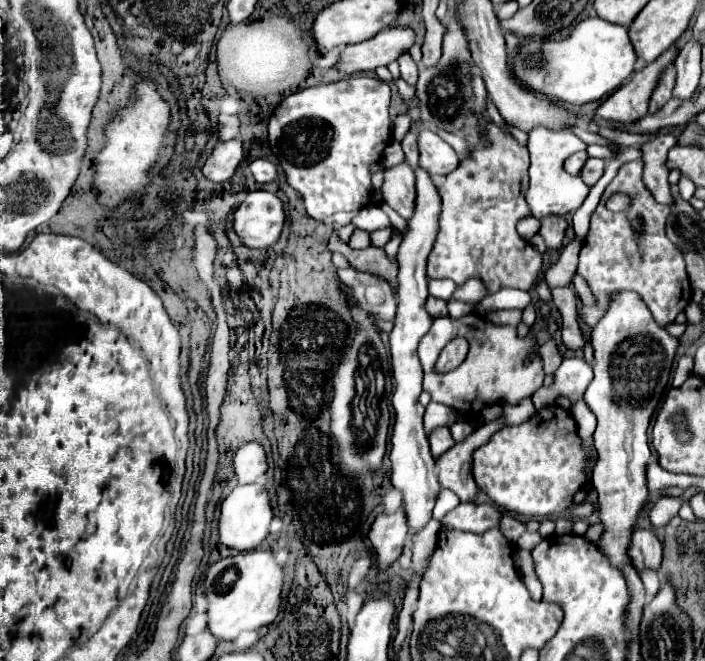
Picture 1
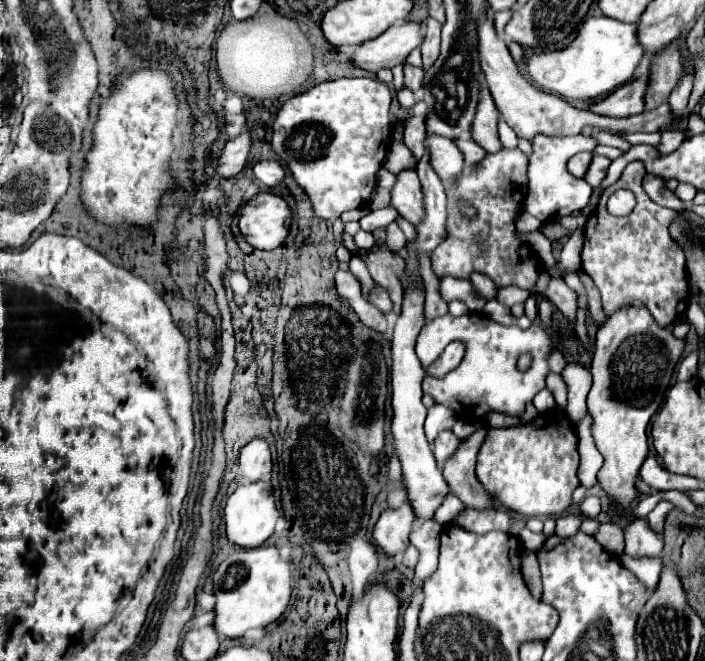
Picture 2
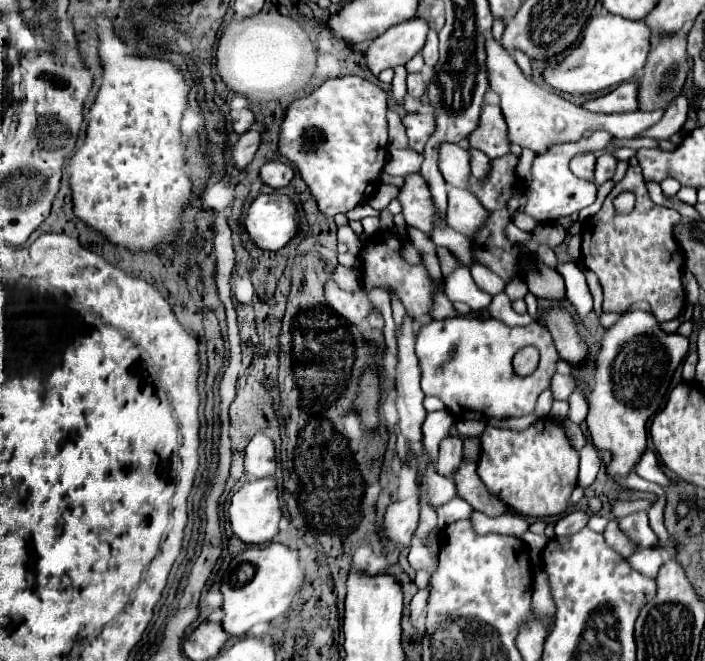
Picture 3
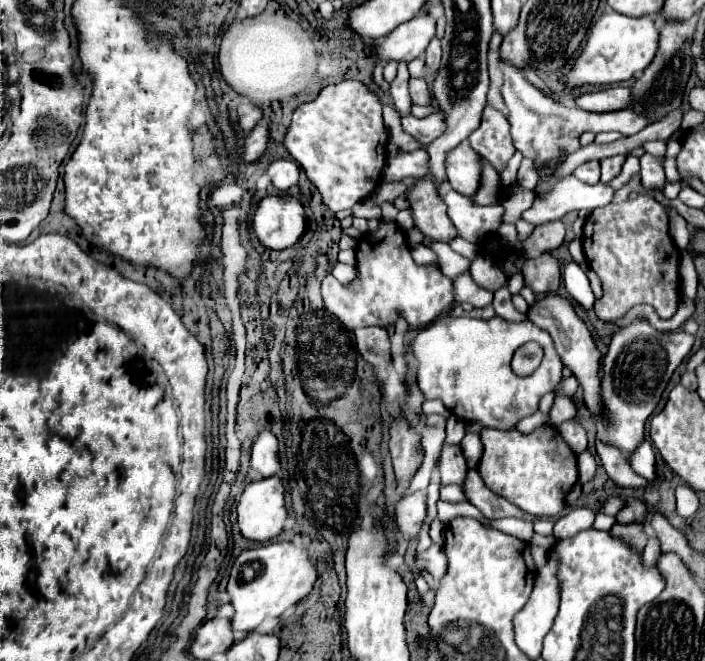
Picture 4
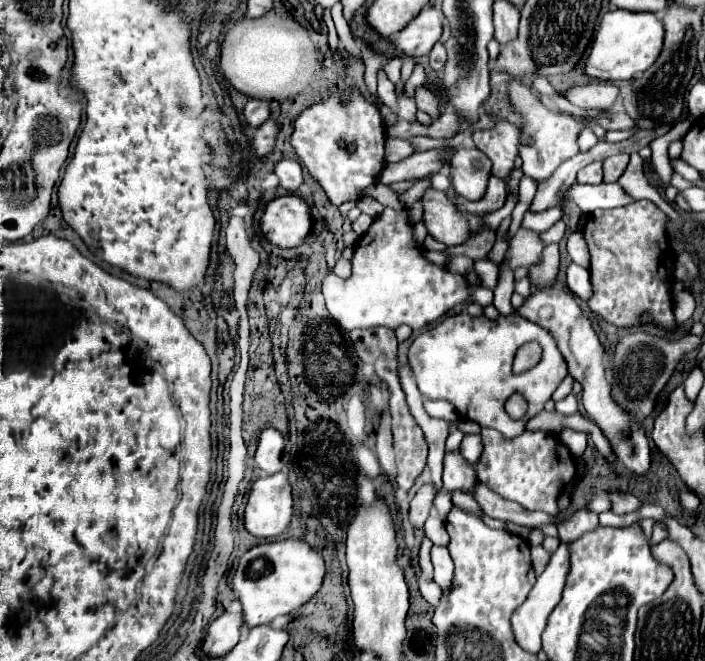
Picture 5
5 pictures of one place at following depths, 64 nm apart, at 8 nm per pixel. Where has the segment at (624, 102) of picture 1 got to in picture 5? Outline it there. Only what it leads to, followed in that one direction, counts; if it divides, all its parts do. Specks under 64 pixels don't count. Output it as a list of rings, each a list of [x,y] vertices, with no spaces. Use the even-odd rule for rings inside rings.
[[[586,84],[586,86],[574,86],[566,90],[564,98],[576,106],[582,108],[596,108],[596,110],[610,110],[612,104],[616,102],[618,88],[614,84]]]

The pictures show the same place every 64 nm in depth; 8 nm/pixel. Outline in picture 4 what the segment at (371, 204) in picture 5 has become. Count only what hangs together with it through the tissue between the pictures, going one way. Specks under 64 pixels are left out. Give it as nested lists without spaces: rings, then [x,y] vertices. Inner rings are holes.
[[[358,202],[354,208],[352,208],[352,214],[354,216],[358,216],[358,218],[366,218],[366,220],[370,220],[370,218],[380,218],[382,216],[382,210],[380,210],[380,206],[372,206],[372,204],[368,204],[368,202]]]

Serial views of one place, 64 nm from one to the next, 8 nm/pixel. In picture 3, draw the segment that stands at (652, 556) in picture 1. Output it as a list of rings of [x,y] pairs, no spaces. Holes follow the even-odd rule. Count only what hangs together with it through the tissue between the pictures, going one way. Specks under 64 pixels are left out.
[[[646,510],[622,518],[622,530],[638,544],[638,550],[658,544],[656,534],[648,528],[648,512]]]

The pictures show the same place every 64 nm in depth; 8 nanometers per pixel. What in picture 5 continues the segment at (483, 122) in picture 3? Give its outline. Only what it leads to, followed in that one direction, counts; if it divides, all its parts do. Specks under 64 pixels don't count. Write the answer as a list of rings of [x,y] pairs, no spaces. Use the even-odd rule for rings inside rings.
[[[496,118],[496,128],[474,132],[472,140],[492,160],[492,174],[496,178],[506,178],[512,172],[520,144],[520,130],[514,124]]]

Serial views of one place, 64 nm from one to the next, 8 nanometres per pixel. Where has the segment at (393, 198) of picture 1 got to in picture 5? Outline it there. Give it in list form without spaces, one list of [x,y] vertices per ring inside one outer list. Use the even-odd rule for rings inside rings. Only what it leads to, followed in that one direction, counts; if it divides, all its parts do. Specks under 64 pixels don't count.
[[[428,188],[424,198],[424,222],[428,232],[446,246],[464,244],[470,238],[468,220],[456,210],[444,192]]]

